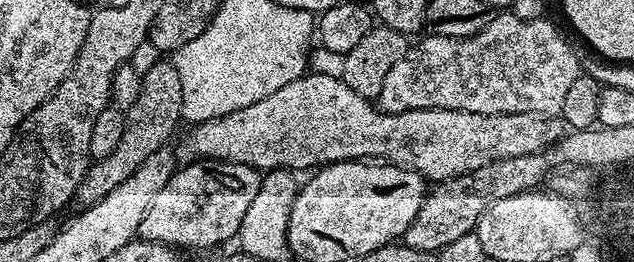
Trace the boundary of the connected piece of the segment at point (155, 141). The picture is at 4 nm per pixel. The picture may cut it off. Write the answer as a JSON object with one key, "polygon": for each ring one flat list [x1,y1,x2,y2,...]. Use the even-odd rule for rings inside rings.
{"polygon":[[170,61,155,62,141,74,143,83,141,92,133,105,126,107,125,113,125,133,121,135,121,144,109,152,109,156,92,161,87,167,85,176,81,184,75,189,74,201,80,202,80,207,86,208,96,206,100,200,117,184,125,184,153,152,164,149,168,145,171,133,175,130,175,125,180,125,183,112,183,89,181,88,181,76,177,76,177,68]]}

